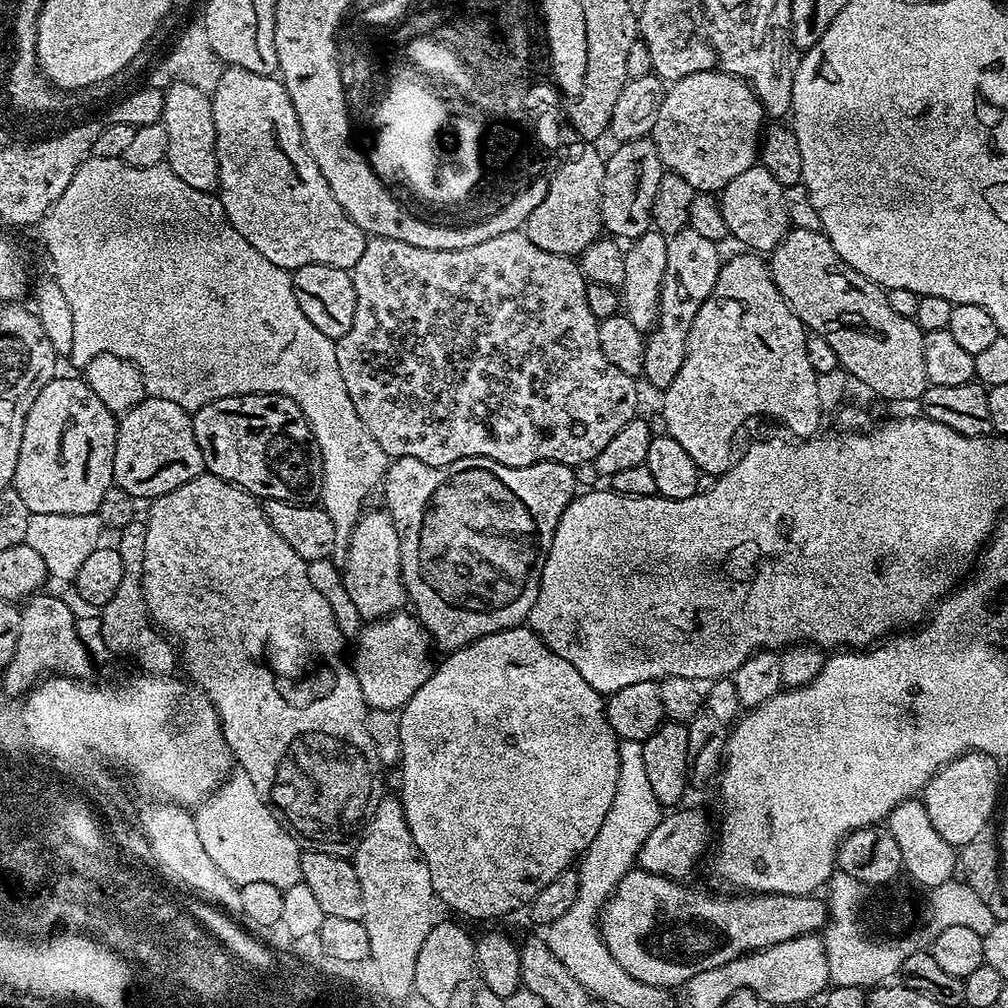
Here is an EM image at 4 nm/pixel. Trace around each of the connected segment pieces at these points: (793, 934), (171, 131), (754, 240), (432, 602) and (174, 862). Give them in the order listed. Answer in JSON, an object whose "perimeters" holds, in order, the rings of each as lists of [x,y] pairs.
{"perimeters":[[[[636,866],[626,874],[626,878],[618,882],[612,896],[604,903],[598,917],[600,937],[610,954],[614,954],[614,962],[618,962],[618,966],[622,966],[622,970],[626,970],[630,978],[638,978],[638,982],[655,988],[676,990],[676,987],[679,989],[684,986],[688,980],[704,970],[724,966],[732,959],[759,952],[788,939],[819,933],[828,922],[828,906],[816,894],[779,896],[773,892],[761,892],[711,896],[700,888],[683,888],[684,886],[681,881],[650,874]]],[[[169,83],[169,88],[164,92],[164,115],[162,123],[166,128],[167,141],[169,142],[166,163],[186,186],[194,186],[194,190],[212,192],[219,185],[218,162],[216,161],[216,135],[214,134],[214,118],[212,117],[212,97],[209,93],[198,90],[195,86]]],[[[760,163],[752,165],[750,170],[738,174],[718,193],[722,218],[726,218],[726,230],[729,237],[737,240],[740,246],[756,254],[770,254],[782,242],[782,238],[790,225],[786,214],[786,194],[783,186],[770,174],[770,170],[763,168]]],[[[475,456],[474,458],[458,458],[458,462],[450,462],[446,466],[426,466],[426,462],[418,462],[418,458],[395,457],[388,465],[388,471],[382,481],[384,492],[383,507],[392,515],[394,526],[400,539],[400,569],[404,579],[404,589],[408,591],[408,600],[413,604],[414,615],[421,626],[428,631],[431,643],[437,649],[444,648],[445,653],[457,652],[458,649],[473,644],[478,638],[501,632],[507,628],[521,627],[527,621],[530,610],[538,598],[540,579],[544,563],[548,557],[550,546],[554,542],[554,530],[566,510],[566,506],[577,495],[578,485],[573,472],[573,465],[559,464],[549,460],[540,460],[537,464],[511,468],[502,462],[494,462],[490,458]]],[[[175,804],[169,808],[152,808],[152,813],[144,816],[144,826],[154,841],[156,856],[160,858],[167,871],[172,871],[169,881],[180,883],[182,887],[189,888],[189,893],[193,897],[214,904],[227,913],[242,913],[239,887],[233,880],[226,878],[222,870],[218,870],[218,866],[210,859],[210,854],[206,854],[202,842],[198,842],[196,818],[187,807]]]]}

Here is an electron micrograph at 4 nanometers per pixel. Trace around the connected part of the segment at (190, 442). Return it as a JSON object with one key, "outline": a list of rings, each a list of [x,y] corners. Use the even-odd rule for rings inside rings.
{"outline":[[[148,396],[140,404],[119,417],[114,446],[114,484],[135,497],[151,502],[157,496],[170,494],[178,486],[186,486],[205,471],[198,438],[194,438],[192,417],[182,406],[166,402],[166,398]]]}

